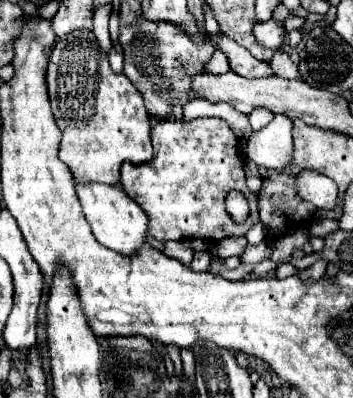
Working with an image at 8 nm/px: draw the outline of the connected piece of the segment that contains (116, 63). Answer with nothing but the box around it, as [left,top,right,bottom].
[109,43,124,74]

